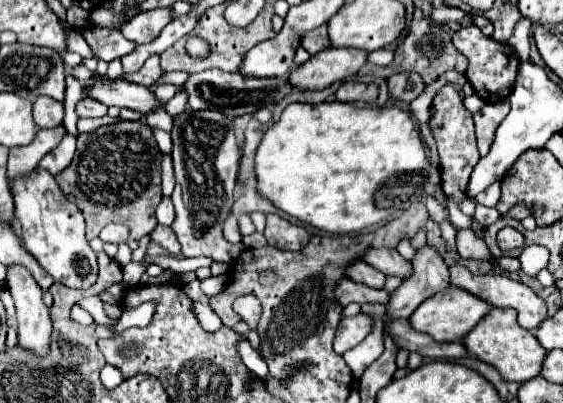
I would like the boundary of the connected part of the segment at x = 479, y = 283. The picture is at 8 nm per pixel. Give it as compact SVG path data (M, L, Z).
M449 264L449 268L451 268L451 286L467 290L469 294L473 294L473 296L485 300L485 302L491 304L491 306L517 310L517 322L519 322L521 328L533 332L533 330L545 320L545 316L547 316L547 306L545 306L545 302L543 302L527 284L517 282L517 280L511 280L509 276L493 274L493 272L483 274L483 276L475 276L475 274L471 274L471 272L469 272L465 266L461 266L461 264Z

